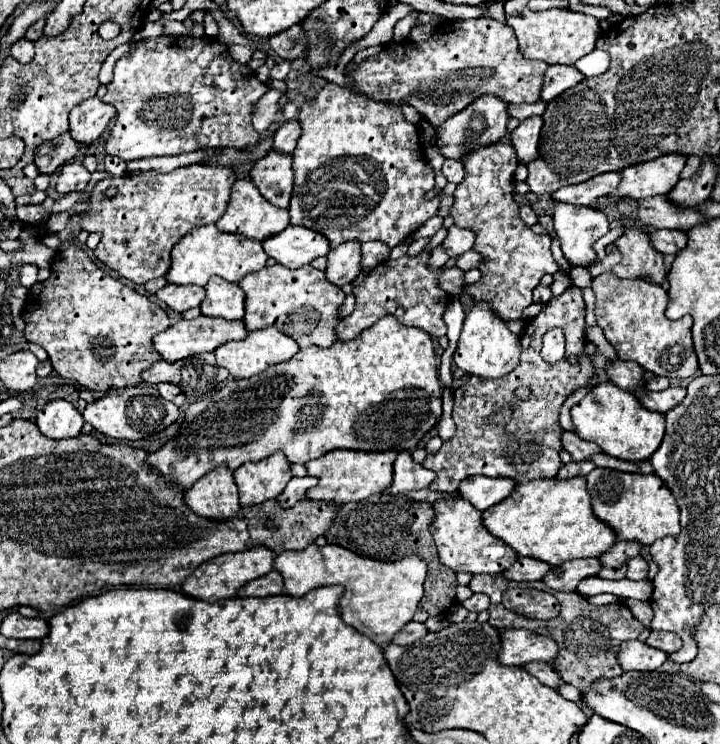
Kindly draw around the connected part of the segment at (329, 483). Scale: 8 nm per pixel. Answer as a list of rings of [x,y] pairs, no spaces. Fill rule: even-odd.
[[[346,449],[328,451],[326,455],[306,463],[308,475],[318,477],[318,485],[306,493],[306,499],[344,505],[348,501],[362,501],[374,493],[388,491],[396,455],[398,453],[394,451],[384,451],[384,453],[364,453],[364,451],[346,451]]]

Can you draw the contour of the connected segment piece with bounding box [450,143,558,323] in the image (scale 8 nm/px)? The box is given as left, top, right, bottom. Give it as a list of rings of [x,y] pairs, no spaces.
[[[496,143],[482,147],[466,155],[462,163],[466,179],[456,187],[450,217],[456,227],[476,233],[472,249],[482,255],[482,265],[478,267],[482,279],[474,285],[466,285],[464,293],[476,303],[490,303],[494,313],[506,323],[522,321],[522,311],[532,303],[532,289],[546,273],[554,275],[558,271],[550,253],[550,237],[534,235],[518,215],[518,203],[512,197],[518,157],[512,145]]]

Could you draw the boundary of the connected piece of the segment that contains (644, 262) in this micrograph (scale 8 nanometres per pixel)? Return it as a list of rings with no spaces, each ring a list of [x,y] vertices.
[[[628,227],[626,235],[622,235],[616,243],[616,249],[622,253],[622,261],[612,267],[612,273],[620,279],[640,279],[648,277],[650,283],[662,285],[666,281],[666,267],[662,261],[662,253],[650,247],[650,239],[646,233]]]

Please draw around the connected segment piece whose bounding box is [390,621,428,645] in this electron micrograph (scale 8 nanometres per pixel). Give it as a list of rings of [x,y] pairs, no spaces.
[[[410,621],[410,623],[406,623],[406,627],[402,627],[402,631],[398,631],[398,635],[394,635],[394,639],[390,643],[394,643],[394,645],[410,645],[410,643],[418,641],[420,637],[424,637],[426,633],[428,631],[426,631],[424,623]]]

